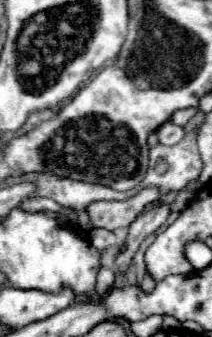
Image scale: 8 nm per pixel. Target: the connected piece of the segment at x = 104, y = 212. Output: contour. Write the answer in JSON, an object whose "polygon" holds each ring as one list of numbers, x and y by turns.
{"polygon":[[144,188,136,196,124,202,92,202,84,208,88,214,88,220,92,222,94,228,104,228,104,230,118,230,118,228,128,228,132,220,136,220,142,210,156,202,160,198,160,192,154,188]]}

